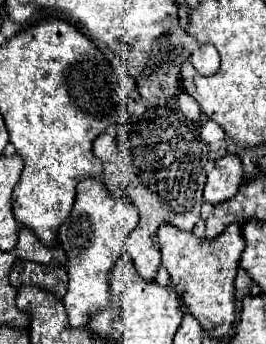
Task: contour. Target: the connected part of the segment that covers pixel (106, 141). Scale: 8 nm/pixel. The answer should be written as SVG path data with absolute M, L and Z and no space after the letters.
M107 132L99 138L95 138L93 142L93 154L97 158L101 158L101 162L113 162L113 158L117 156L117 144L115 144L115 138L109 136Z

